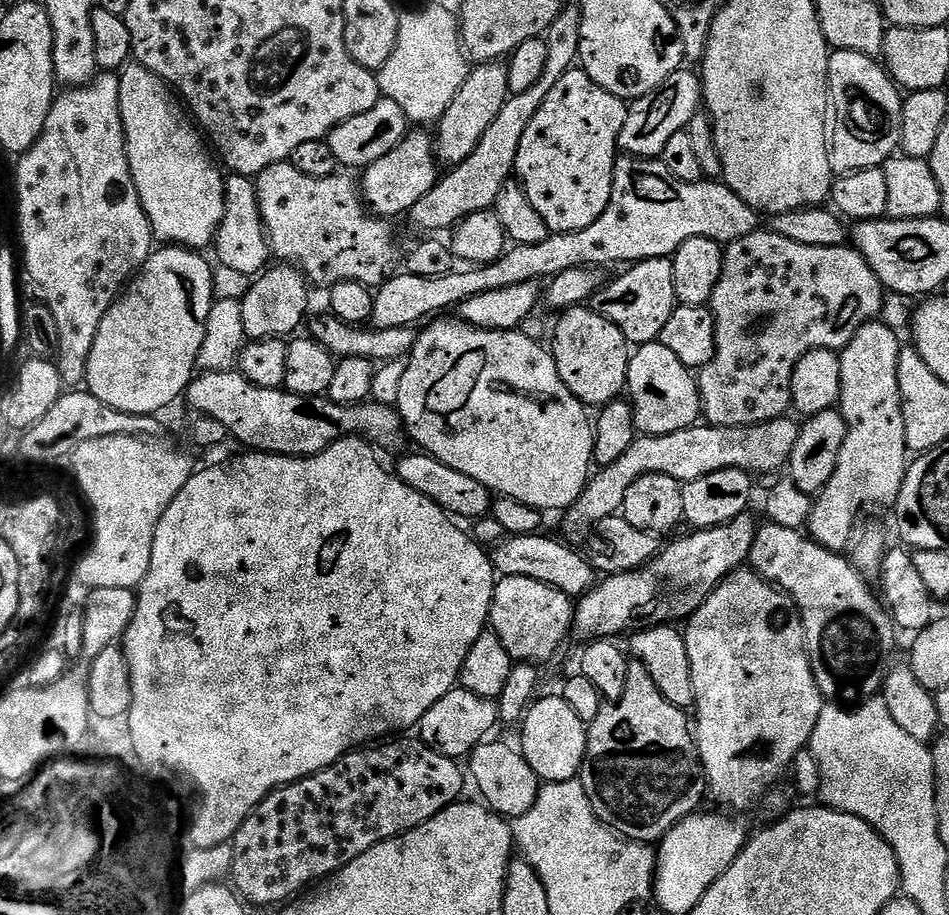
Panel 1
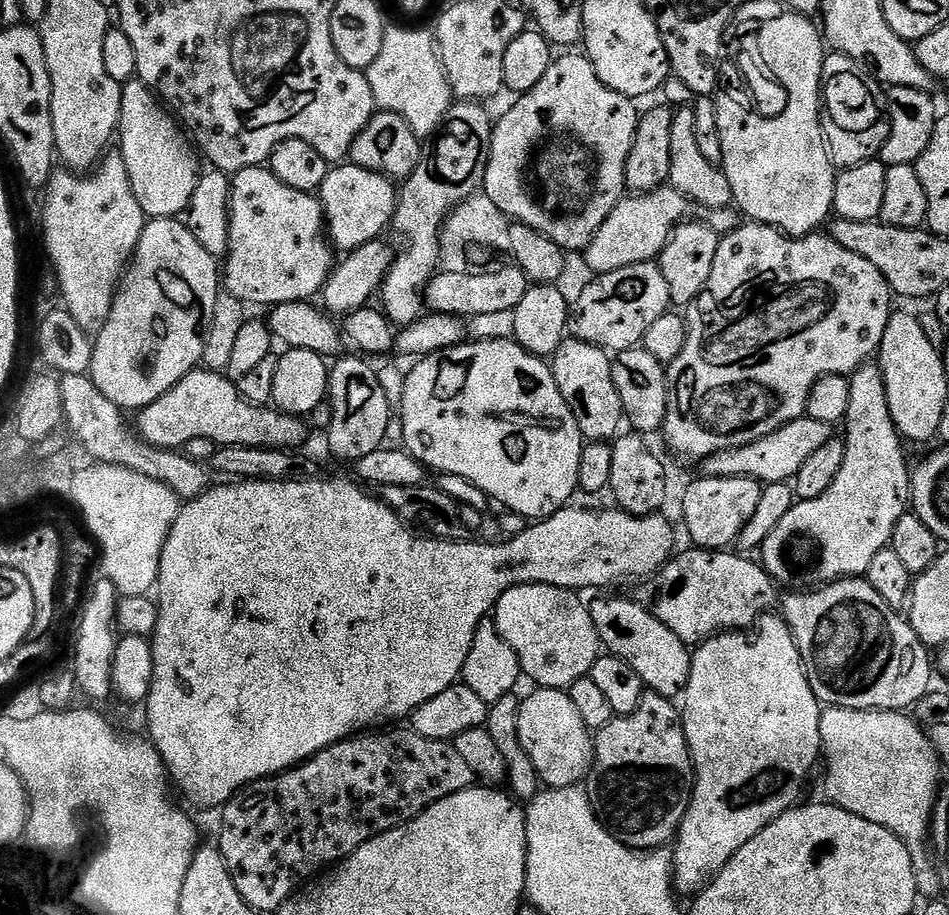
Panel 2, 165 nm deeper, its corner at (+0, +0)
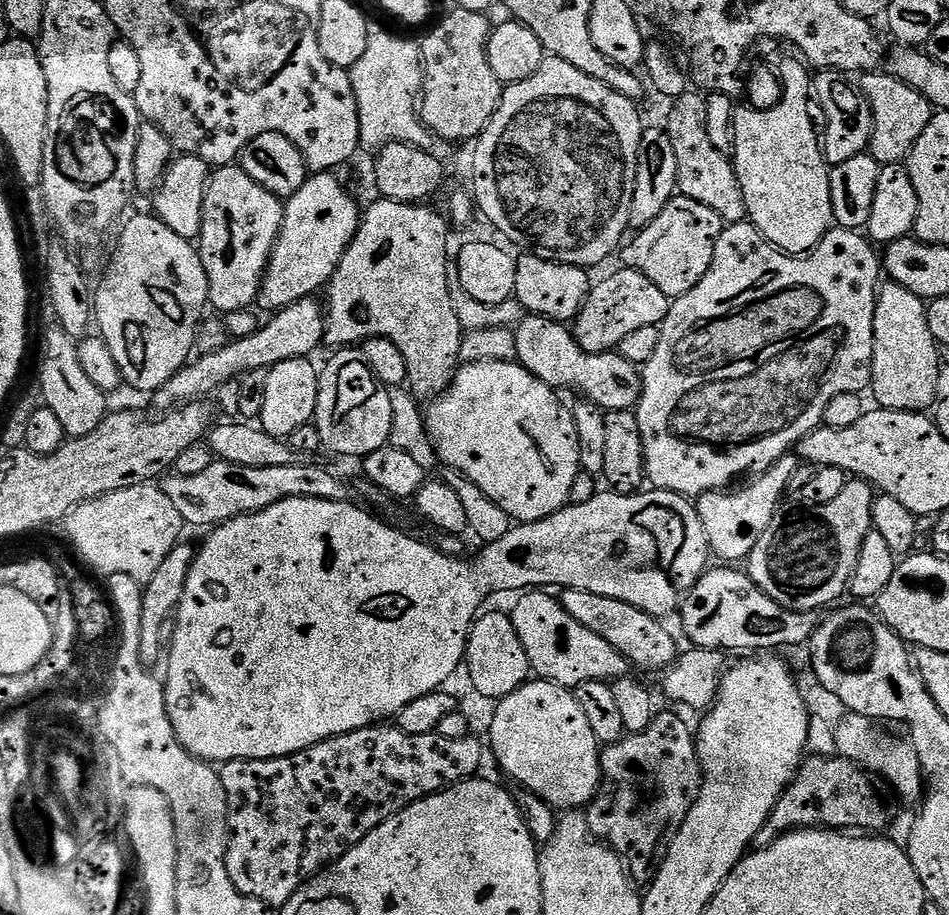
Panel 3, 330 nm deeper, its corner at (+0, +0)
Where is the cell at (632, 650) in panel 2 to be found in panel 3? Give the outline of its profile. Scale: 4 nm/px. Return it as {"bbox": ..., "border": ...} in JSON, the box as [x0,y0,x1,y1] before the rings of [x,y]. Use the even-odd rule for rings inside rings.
{"bbox":[558,588,678,674],"border":[[[573,588],[561,591],[558,599],[572,618],[582,622],[586,630],[594,630],[598,638],[606,638],[606,642],[610,642],[618,654],[625,656],[633,669],[645,668],[648,672],[660,674],[671,668],[678,659],[676,640],[664,625],[665,621],[638,610],[638,606],[630,606],[630,602],[622,602],[618,598],[602,598],[602,594],[590,594],[586,590]]]}

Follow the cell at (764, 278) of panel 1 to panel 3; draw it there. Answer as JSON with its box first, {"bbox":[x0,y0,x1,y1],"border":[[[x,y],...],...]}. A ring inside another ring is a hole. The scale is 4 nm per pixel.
{"bbox":[634,222,881,498],"border":[[[751,222],[727,225],[714,246],[714,262],[710,262],[710,270],[706,270],[702,282],[698,282],[694,290],[671,301],[664,323],[659,325],[658,350],[654,350],[650,362],[642,366],[640,401],[634,411],[638,418],[638,430],[642,430],[644,474],[647,483],[662,492],[676,492],[680,496],[698,498],[703,492],[727,489],[731,485],[728,483],[739,476],[758,477],[770,470],[774,462],[789,455],[799,445],[800,440],[806,438],[806,434],[823,425],[830,398],[838,398],[838,394],[851,392],[863,393],[872,382],[874,310],[881,284],[881,257],[877,249],[859,231],[833,226],[811,252],[789,254],[775,248]]]}

